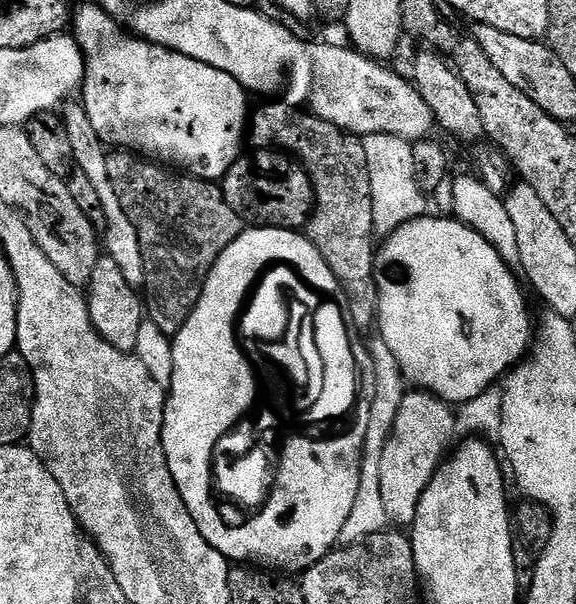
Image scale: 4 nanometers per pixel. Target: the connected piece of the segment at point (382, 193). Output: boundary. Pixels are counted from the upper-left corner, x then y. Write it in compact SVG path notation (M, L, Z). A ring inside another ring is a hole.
M367 136L361 141L367 154L367 174L371 174L373 199L373 231L378 237L389 236L408 220L426 215L426 193L422 192L415 178L415 161L411 159L413 144L398 136Z

